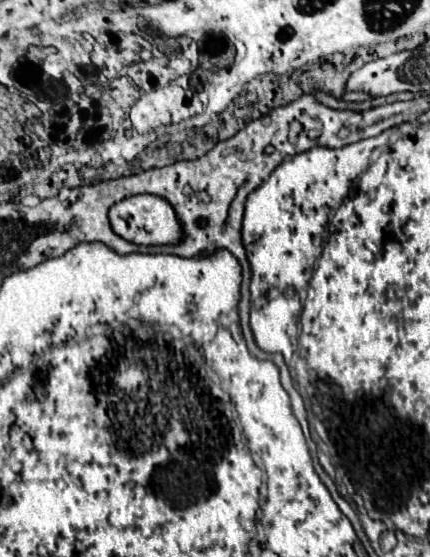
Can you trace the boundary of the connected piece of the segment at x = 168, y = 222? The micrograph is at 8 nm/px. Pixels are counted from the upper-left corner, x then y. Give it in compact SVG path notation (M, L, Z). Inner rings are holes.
M147 194L129 196L113 204L109 208L109 224L117 236L135 244L145 244L145 246L175 244L183 236L183 232L179 232L179 220L175 220L175 212L171 212L171 204L167 204L159 196L147 196Z

